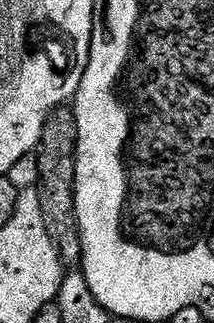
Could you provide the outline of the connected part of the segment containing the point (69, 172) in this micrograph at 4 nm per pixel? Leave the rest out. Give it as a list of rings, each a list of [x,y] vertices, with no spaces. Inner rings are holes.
[[[70,107],[56,108],[45,122],[45,130],[39,139],[37,155],[39,158],[39,182],[37,189],[40,196],[42,217],[48,236],[56,247],[64,265],[75,266],[82,261],[83,243],[77,222],[75,205],[75,179],[77,178],[77,118]]]

